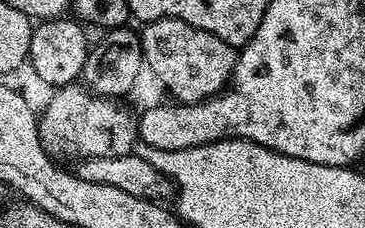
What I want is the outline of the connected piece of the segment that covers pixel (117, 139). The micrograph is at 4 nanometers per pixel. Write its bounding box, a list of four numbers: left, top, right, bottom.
[39,84,139,159]

